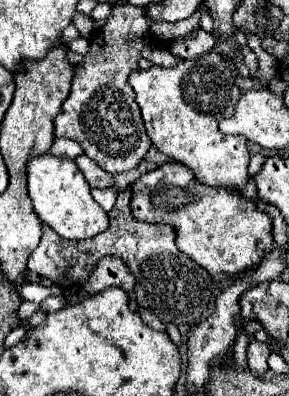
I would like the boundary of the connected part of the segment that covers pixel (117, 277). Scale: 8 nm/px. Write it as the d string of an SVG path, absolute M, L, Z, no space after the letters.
M114 256L102 258L98 262L98 266L94 268L90 280L78 290L70 290L70 294L96 294L110 286L118 286L126 292L130 292L134 288L132 272L126 268L126 264L120 258L114 258Z

